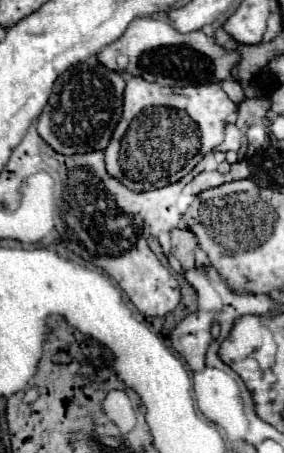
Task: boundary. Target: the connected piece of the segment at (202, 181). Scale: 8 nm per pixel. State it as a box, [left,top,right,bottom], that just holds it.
[186,171,230,195]

